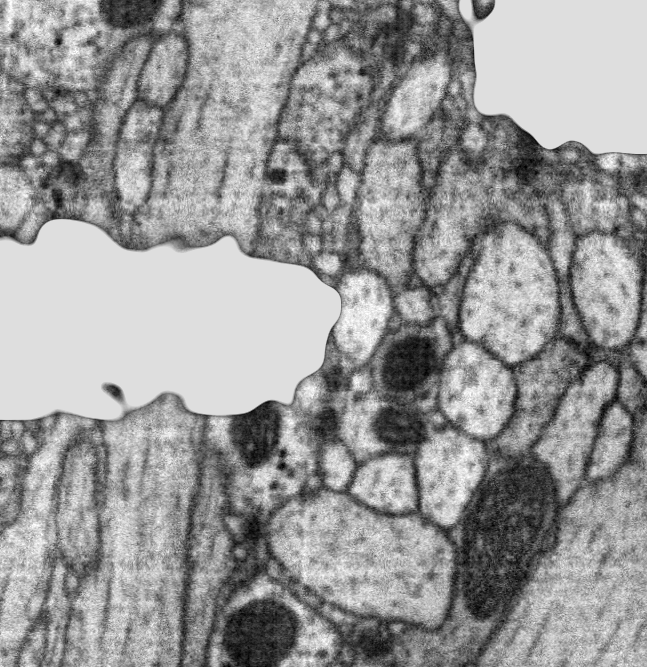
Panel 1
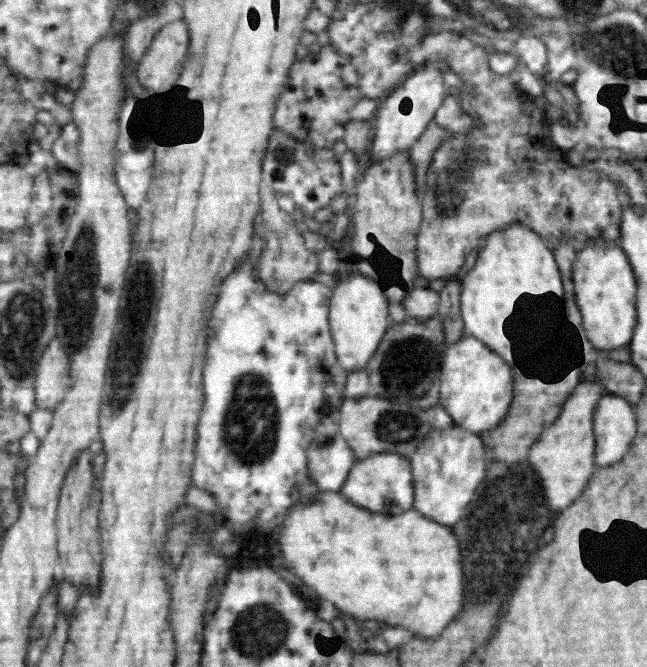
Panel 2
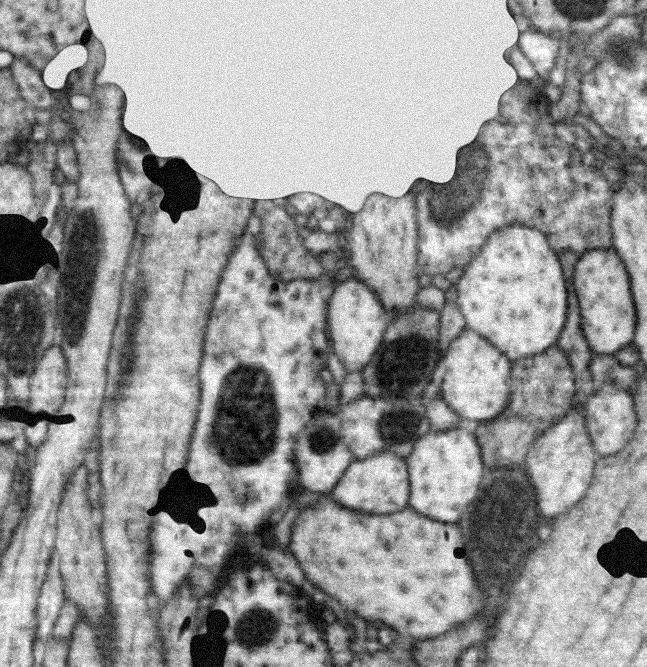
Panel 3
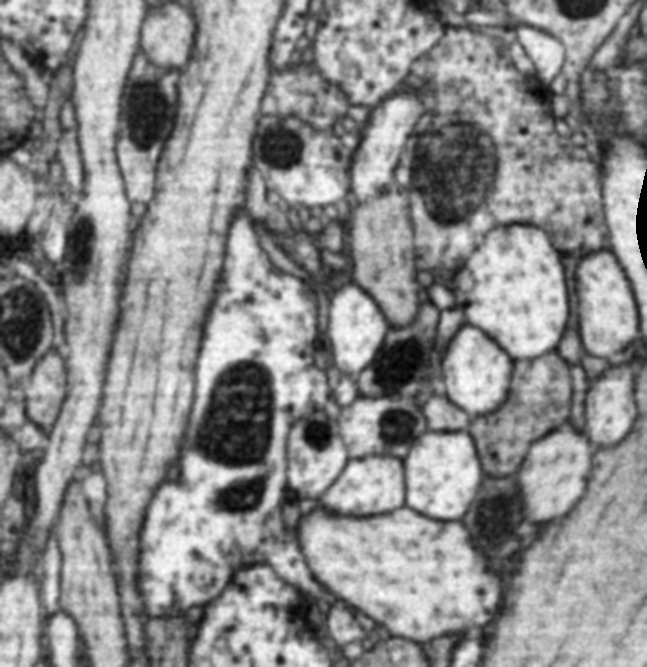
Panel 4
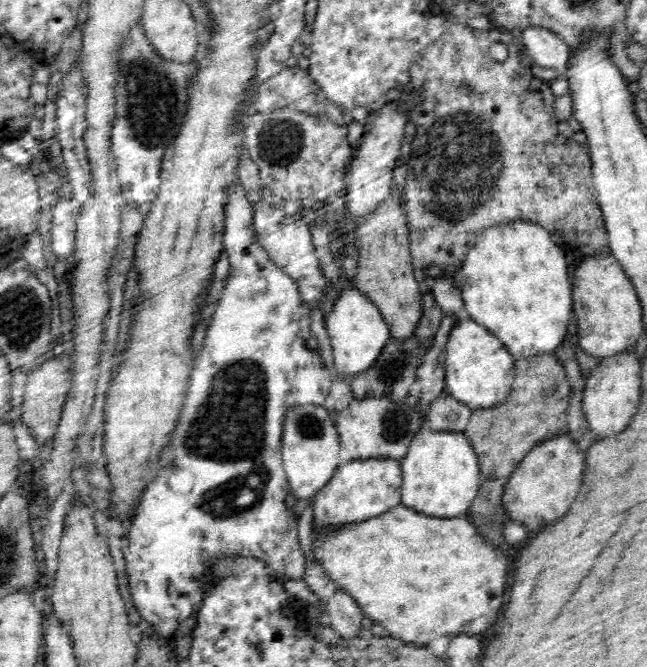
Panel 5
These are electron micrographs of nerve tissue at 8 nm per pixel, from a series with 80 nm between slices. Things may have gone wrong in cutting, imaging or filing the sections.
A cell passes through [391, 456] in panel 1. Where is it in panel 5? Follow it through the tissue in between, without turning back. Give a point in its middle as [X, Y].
[362, 489]

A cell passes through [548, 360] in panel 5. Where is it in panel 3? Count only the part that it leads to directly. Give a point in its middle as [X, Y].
[543, 388]

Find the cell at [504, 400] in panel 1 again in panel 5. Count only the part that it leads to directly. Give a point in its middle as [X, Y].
[479, 372]

